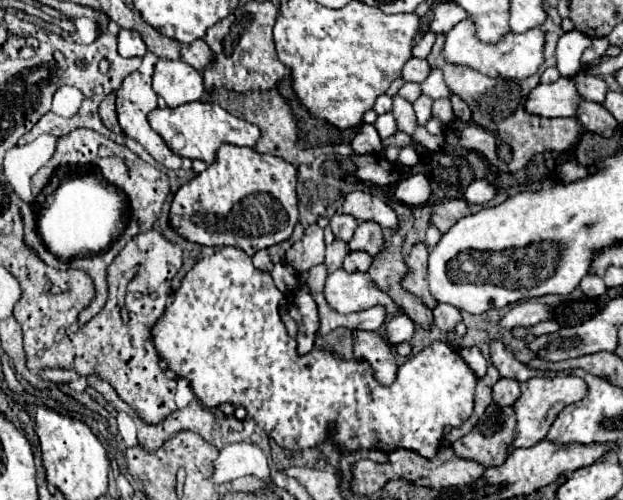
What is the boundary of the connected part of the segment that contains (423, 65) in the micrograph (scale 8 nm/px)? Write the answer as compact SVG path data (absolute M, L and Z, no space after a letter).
M411 57L405 67L403 67L403 79L405 81L415 81L415 83L423 83L431 73L431 65L425 59L417 59Z

